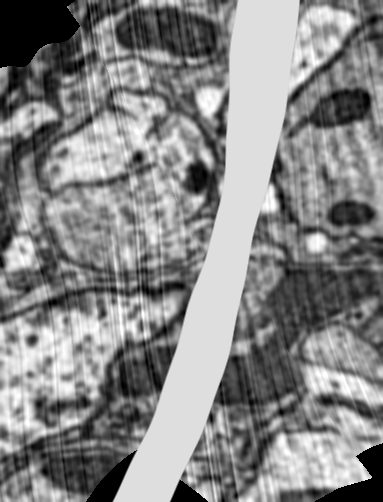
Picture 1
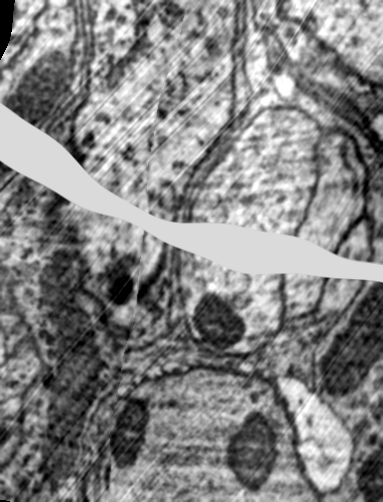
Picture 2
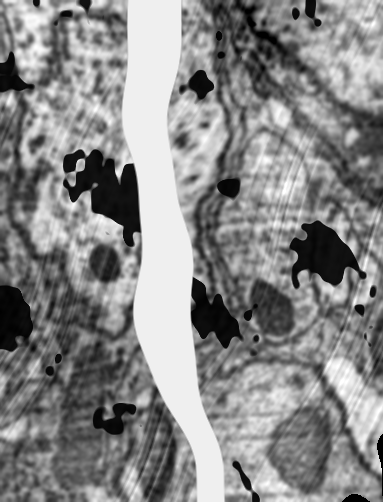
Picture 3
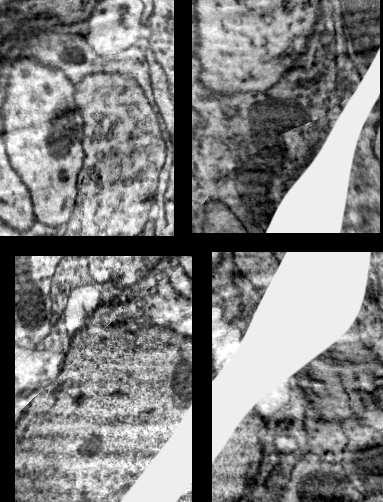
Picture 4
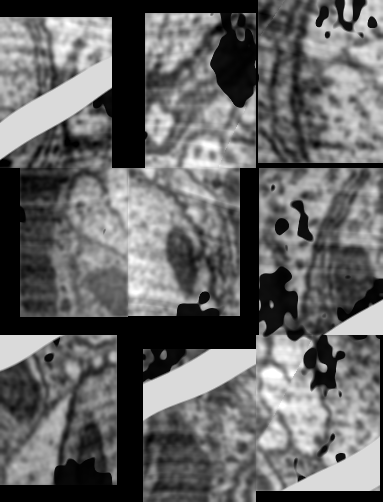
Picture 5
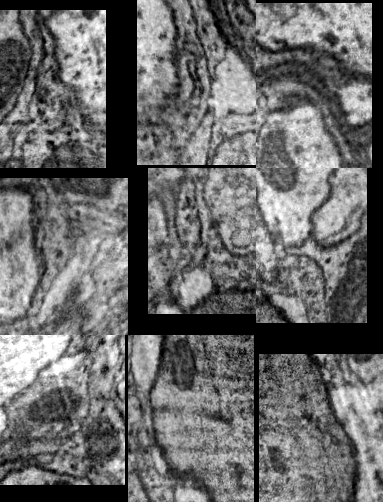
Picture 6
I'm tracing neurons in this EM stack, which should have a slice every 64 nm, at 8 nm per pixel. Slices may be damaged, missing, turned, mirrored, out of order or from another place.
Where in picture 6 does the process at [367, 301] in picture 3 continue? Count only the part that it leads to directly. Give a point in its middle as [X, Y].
[354, 186]

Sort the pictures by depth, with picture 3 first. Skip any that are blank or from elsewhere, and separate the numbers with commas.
3, 2, 5, 1, 4, 6

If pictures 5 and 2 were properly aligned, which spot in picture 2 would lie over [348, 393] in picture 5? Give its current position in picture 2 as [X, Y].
[278, 202]

